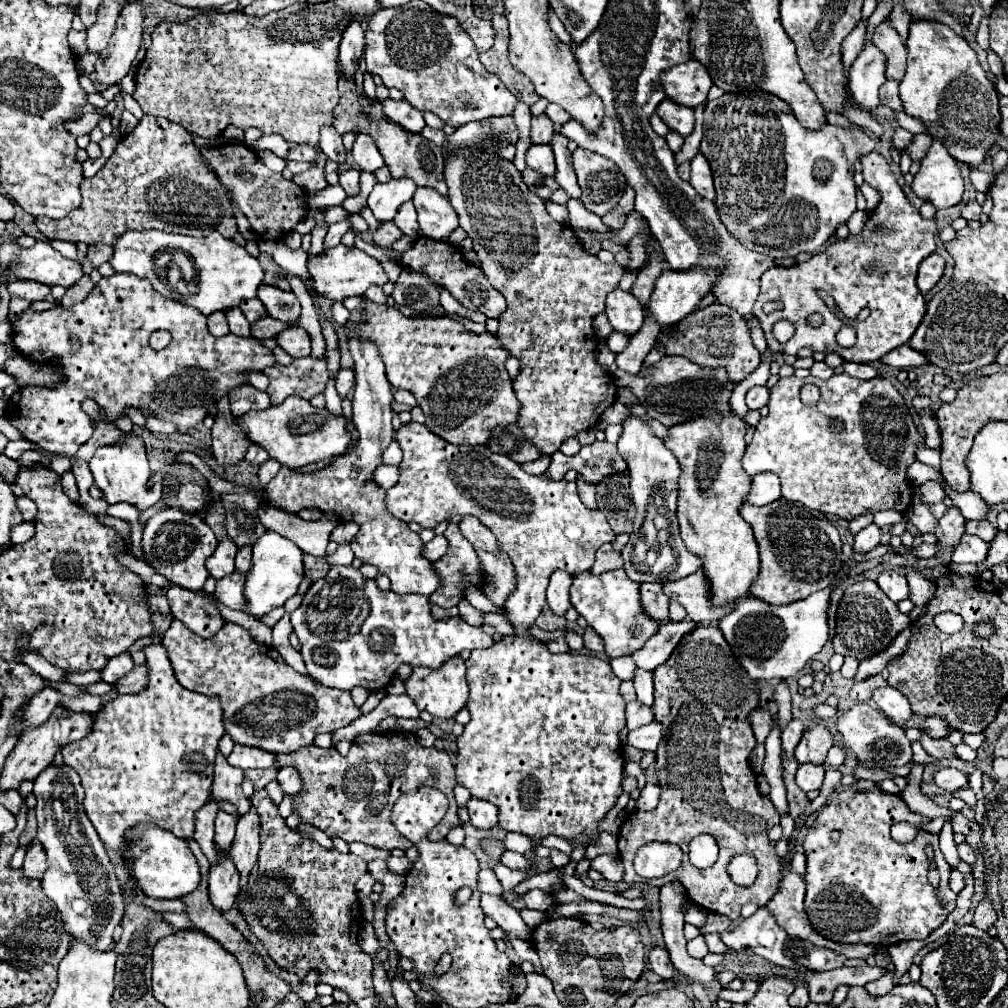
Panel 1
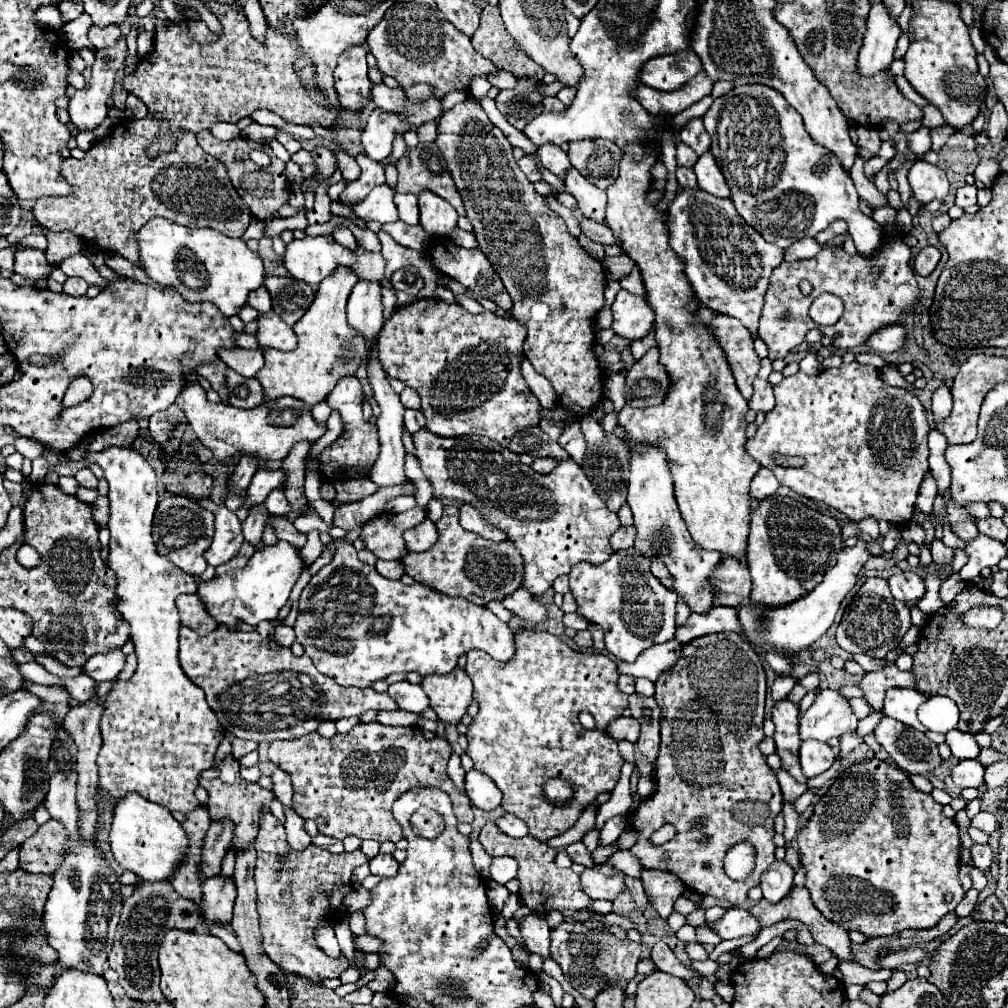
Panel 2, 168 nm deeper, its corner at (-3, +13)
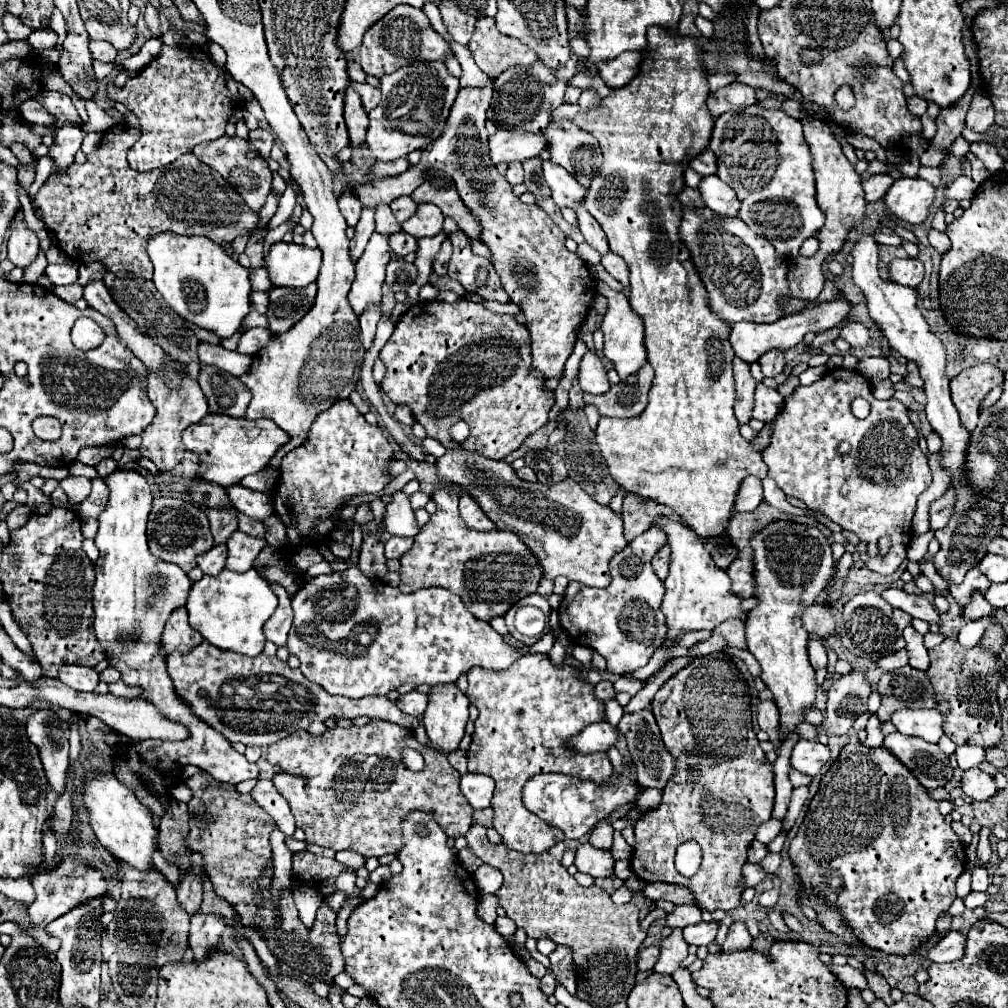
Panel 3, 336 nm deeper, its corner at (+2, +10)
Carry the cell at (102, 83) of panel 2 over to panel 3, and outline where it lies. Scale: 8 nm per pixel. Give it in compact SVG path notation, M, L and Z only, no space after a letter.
M65 126L63 130L55 132L55 146L49 148L47 156L53 160L55 174L65 174L67 168L75 162L75 152L81 148L83 132L77 126Z

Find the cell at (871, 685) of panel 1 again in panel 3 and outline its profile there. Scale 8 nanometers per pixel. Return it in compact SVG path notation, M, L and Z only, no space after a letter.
M911 666L883 674L877 692L883 698L877 710L881 722L889 722L899 708L937 708L937 692L927 674Z

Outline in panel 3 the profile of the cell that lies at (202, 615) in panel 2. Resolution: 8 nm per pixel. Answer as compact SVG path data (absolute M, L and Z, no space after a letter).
M179 608L171 618L167 620L167 626L163 630L163 652L165 656L171 652L181 652L187 654L195 646L201 644L201 634L193 630L187 622L187 610Z

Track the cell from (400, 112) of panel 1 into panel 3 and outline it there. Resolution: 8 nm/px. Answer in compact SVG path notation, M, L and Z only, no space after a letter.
M353 82L351 86L361 96L361 104L365 108L365 112L371 112L381 102L381 90L377 90L369 84L357 84L357 82Z

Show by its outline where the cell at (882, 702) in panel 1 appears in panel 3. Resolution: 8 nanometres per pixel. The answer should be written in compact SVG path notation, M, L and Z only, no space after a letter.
M897 710L893 714L895 728L905 736L917 736L937 744L943 736L943 716L939 710Z

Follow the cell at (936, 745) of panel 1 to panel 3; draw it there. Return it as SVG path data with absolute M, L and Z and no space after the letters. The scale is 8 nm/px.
M959 746L955 756L957 756L957 762L963 770L975 768L985 762L985 750L979 750L979 746Z

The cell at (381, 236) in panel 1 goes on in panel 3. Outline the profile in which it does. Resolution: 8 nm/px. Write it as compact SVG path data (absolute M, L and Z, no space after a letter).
M399 232L399 234L389 236L389 242L391 242L391 248L397 256L407 256L417 250L417 240L407 232Z

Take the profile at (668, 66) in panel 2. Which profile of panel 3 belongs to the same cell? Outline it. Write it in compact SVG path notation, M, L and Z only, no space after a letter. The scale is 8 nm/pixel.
M627 52L621 54L613 60L603 60L599 62L599 76L601 80L609 86L609 88L621 88L627 82L631 82L631 78L637 76L639 72L639 62L641 62L641 52Z

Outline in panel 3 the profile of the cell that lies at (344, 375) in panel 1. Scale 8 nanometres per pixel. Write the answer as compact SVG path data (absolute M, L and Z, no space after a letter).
M339 400L339 402L335 402L335 406L331 406L323 414L319 414L319 418L313 422L303 446L289 452L281 464L281 474L277 480L277 488L273 492L273 508L275 508L275 516L279 516L279 520L285 524L287 544L283 548L279 548L279 552L289 556L289 552L295 554L307 546L319 548L319 544L323 544L323 542L327 542L327 546L329 546L331 538L321 536L317 532L317 520L335 520L339 516L339 512L343 510L343 506L353 496L379 494L391 480L391 474L387 470L387 464L391 458L393 458L393 448L391 448L389 440L383 436L383 430L379 426L369 424L363 418L363 414L359 414L359 410L349 400Z

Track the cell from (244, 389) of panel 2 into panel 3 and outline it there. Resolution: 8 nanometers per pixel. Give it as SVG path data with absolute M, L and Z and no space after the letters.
M203 364L199 370L199 386L207 396L209 410L213 414L227 414L233 418L245 416L251 392L239 382L237 376L231 376L215 366Z

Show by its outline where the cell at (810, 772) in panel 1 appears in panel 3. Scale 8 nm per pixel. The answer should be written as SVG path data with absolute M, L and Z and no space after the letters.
M801 738L791 754L791 766L809 776L815 776L827 762L829 762L829 748L823 746L819 740Z

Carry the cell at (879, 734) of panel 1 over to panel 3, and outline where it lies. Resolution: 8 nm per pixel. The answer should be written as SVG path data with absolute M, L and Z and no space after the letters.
M893 732L885 736L885 748L889 748L929 790L945 786L953 778L949 756L939 750L937 744L927 744L921 738L903 736Z

